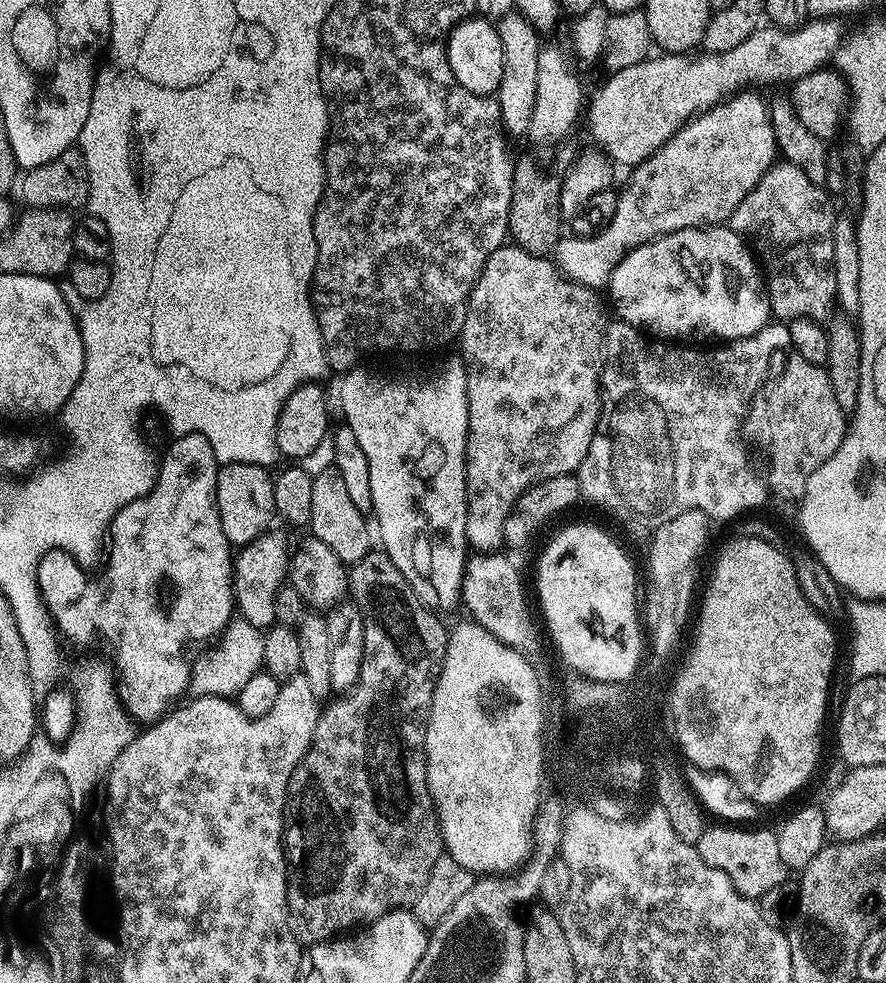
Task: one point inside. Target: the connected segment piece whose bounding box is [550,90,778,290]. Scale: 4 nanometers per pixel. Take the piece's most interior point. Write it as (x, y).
(699, 176)

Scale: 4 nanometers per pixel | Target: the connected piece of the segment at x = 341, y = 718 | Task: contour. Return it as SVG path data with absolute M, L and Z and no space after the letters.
M370 550L356 564L348 568L348 591L364 619L364 657L360 671L360 683L340 700L333 699L332 705L321 711L312 746L300 760L294 770L292 781L288 784L288 803L286 805L286 827L284 829L284 850L288 869L288 910L292 921L292 933L301 945L311 946L330 941L347 933L375 923L388 912L396 909L407 909L422 894L426 886L426 878L430 878L430 870L434 870L434 862L444 852L444 840L440 837L440 822L432 806L432 795L428 789L426 774L426 758L424 757L424 730L428 723L428 707L432 704L432 686L438 671L438 665L444 659L444 647L448 645L449 629L439 620L437 613L418 599L410 582L394 566L392 559L382 550Z

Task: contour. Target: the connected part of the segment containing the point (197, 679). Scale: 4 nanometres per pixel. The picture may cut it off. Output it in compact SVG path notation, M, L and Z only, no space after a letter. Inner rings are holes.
M238 616L224 628L218 646L200 655L190 666L190 690L193 695L222 696L232 698L239 695L243 686L250 682L256 672L261 671L265 656L264 632Z

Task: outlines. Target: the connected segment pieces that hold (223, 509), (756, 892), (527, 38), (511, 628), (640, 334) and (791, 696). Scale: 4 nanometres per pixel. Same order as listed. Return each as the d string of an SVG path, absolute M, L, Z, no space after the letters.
M233 459L229 464L221 463L217 467L218 518L222 522L222 534L226 534L229 544L233 546L249 544L273 527L272 520L274 521L276 516L273 479L273 473L262 464L247 464Z
M716 826L705 827L704 833L696 843L698 854L706 866L714 866L714 870L722 870L726 878L734 884L734 890L747 900L756 902L779 884L785 883L786 869L782 856L778 854L778 838L776 832L767 832L764 828L756 828L751 832L748 826Z
M508 10L501 20L495 21L498 38L502 38L502 82L494 94L500 104L500 120L505 129L516 136L527 133L534 108L534 94L538 90L538 54L542 47L541 33L520 12Z
M472 554L467 557L460 587L460 600L468 607L475 623L481 624L494 638L517 650L529 650L536 644L536 624L524 597L520 572L504 554Z
M619 318L613 319L604 330L604 350L600 366L600 427L595 438L590 442L590 450L580 463L578 479L580 495L586 501L605 508L612 516L617 516L624 524L633 524L636 528L655 530L661 528L670 518L678 518L678 514L686 514L686 510L702 510L713 521L732 520L735 516L751 513L766 496L766 484L748 469L748 452L740 441L740 428L745 427L748 409L758 393L765 387L764 379L768 376L768 367L772 364L772 355L791 349L790 330L787 323L769 322L754 334L741 340L733 340L723 346L681 346L676 342L665 342L659 338L649 338L641 329L628 324Z
M739 535L735 539L735 545L733 548L727 548L724 552L724 560L716 568L716 580L714 587L708 591L708 605L706 611L702 614L702 622L700 624L701 633L699 635L700 644L694 645L694 651L692 652L691 662L686 662L686 671L684 676L679 676L676 683L676 721L678 722L678 730L681 732L680 737L683 741L683 749L685 756L692 757L695 760L697 768L703 768L705 772L720 772L725 776L731 778L733 783L740 788L742 794L748 796L758 806L764 806L764 804L780 804L787 796L792 796L808 779L812 776L812 771L816 768L816 763L820 760L820 731L824 728L824 711L828 708L828 679L832 676L832 667L836 664L836 636L832 633L830 625L824 621L825 617L821 613L809 605L809 603L803 597L799 588L799 582L796 578L795 568L793 565L793 557L783 552L783 547L773 544L771 548L763 548L762 546L754 546L746 539L745 535Z

